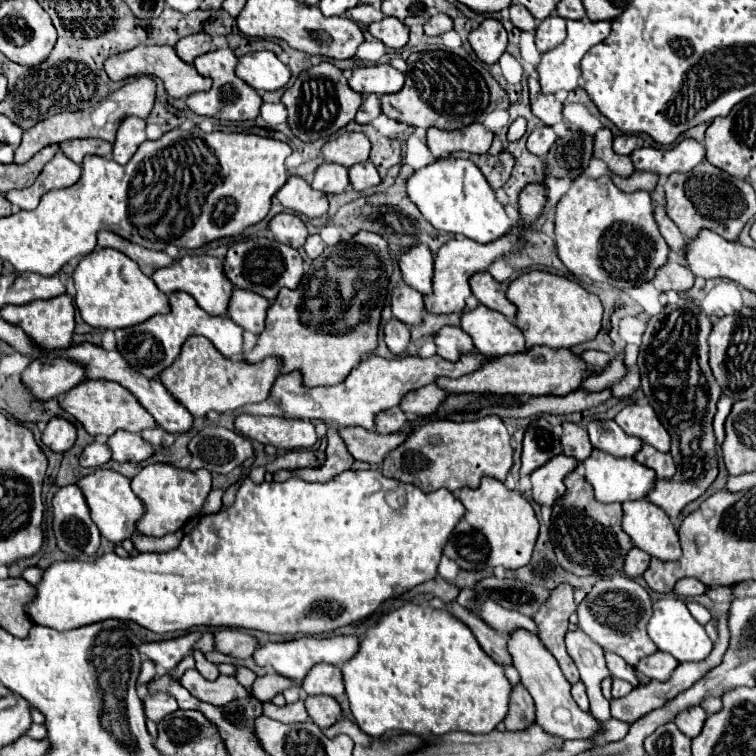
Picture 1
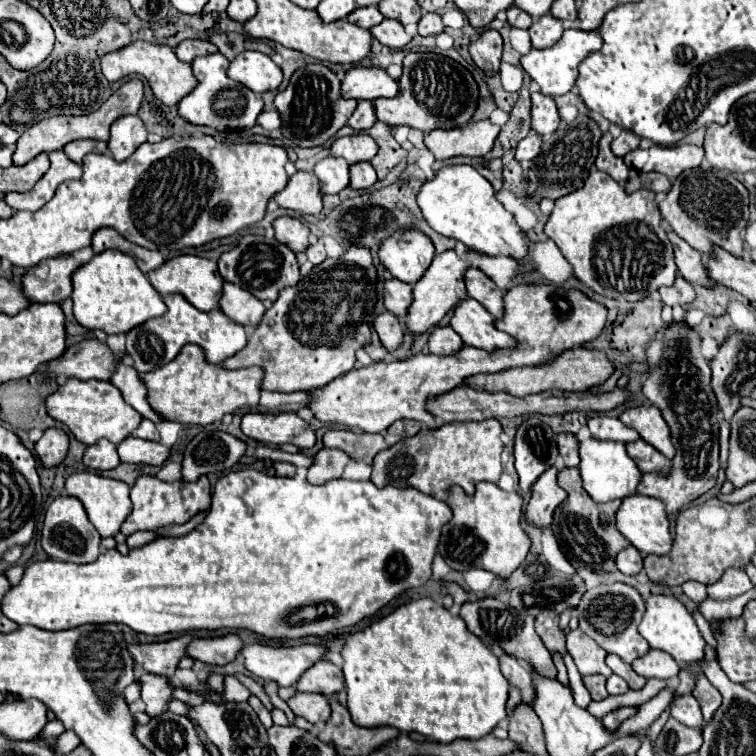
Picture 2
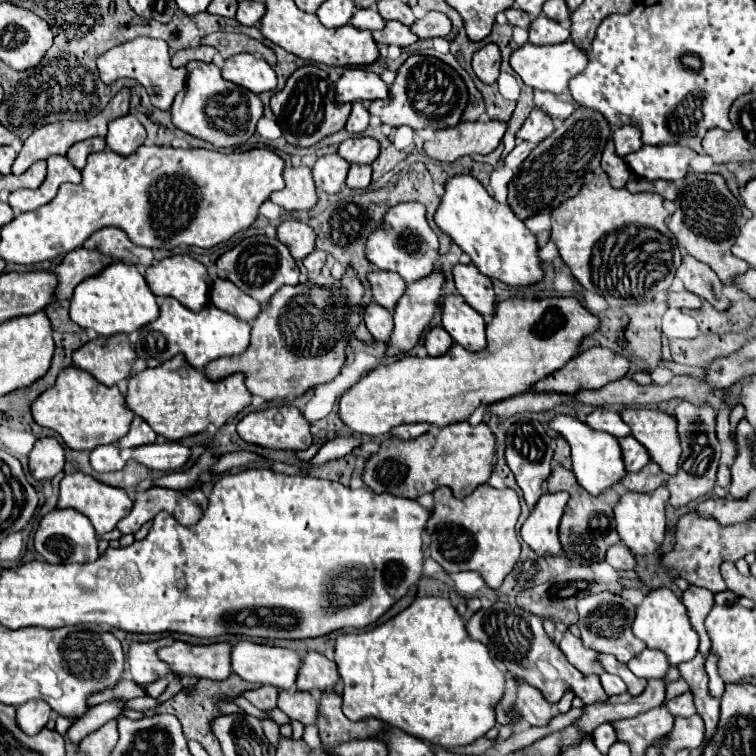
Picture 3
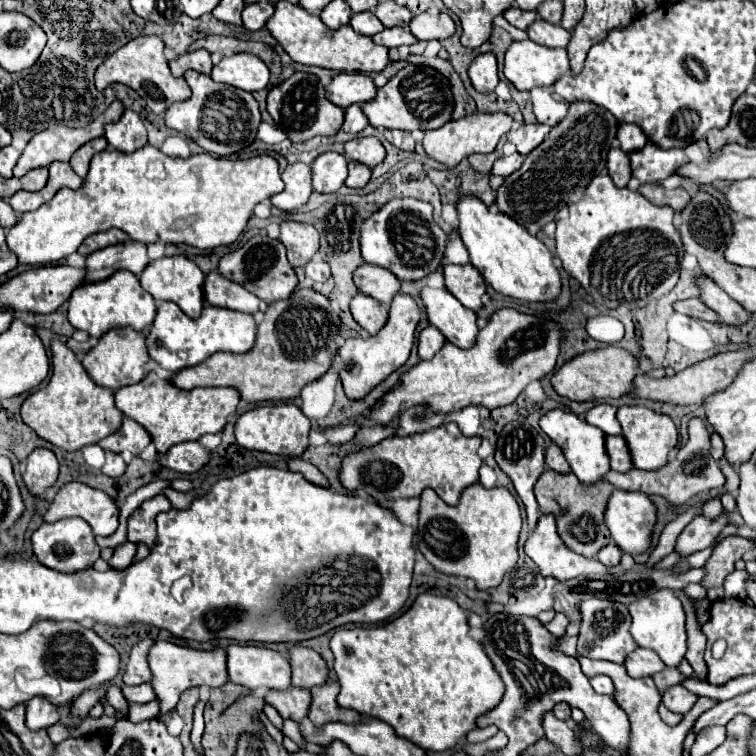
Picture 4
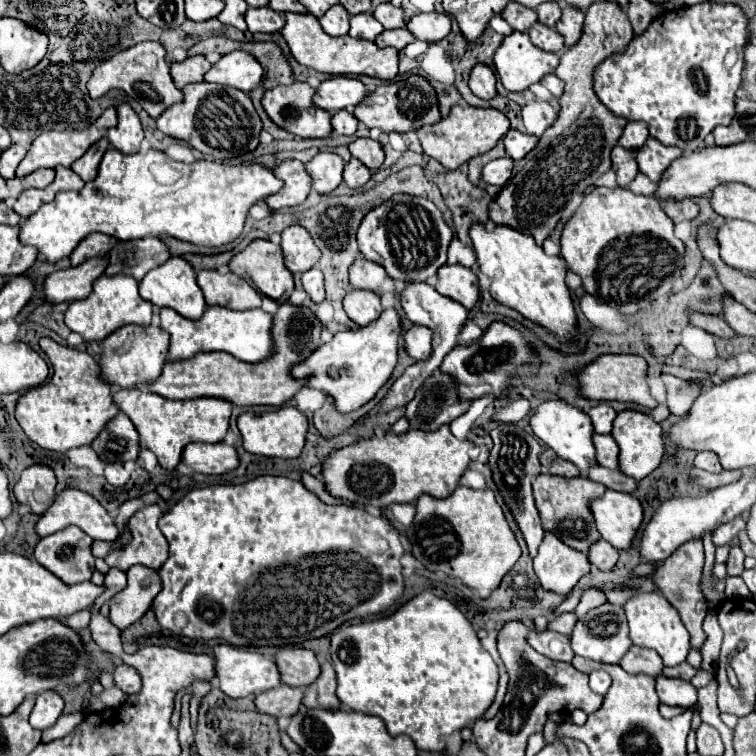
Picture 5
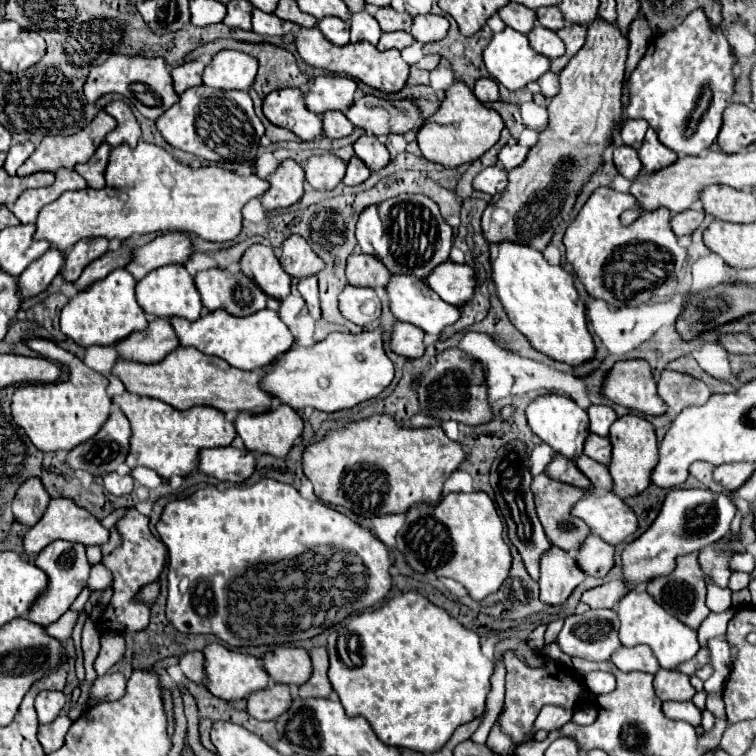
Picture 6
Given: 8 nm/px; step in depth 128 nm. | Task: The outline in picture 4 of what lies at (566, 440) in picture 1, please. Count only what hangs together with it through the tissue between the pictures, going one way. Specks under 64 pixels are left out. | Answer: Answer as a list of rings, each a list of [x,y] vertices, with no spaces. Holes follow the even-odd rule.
[[[554,444],[546,450],[546,466],[558,474],[568,474],[570,472],[570,464],[568,460],[564,458],[564,454],[560,452],[560,448],[556,448]]]

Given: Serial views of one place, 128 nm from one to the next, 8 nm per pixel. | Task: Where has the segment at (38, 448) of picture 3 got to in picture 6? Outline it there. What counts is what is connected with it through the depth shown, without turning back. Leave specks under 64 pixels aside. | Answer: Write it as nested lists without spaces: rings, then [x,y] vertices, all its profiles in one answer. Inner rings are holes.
[[[38,478],[26,480],[18,488],[16,498],[12,500],[12,512],[14,512],[16,522],[20,522],[24,526],[34,526],[46,512],[48,502],[50,502],[50,496],[44,490],[40,480]]]

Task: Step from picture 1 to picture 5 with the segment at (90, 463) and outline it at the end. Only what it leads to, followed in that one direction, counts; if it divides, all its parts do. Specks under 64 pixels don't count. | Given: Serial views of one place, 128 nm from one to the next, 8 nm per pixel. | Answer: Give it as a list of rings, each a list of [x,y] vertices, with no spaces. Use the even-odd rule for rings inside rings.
[[[110,464],[110,466],[106,466],[104,478],[106,478],[108,484],[112,484],[112,486],[118,488],[118,486],[124,486],[128,482],[130,474],[126,472],[126,468],[122,464]]]

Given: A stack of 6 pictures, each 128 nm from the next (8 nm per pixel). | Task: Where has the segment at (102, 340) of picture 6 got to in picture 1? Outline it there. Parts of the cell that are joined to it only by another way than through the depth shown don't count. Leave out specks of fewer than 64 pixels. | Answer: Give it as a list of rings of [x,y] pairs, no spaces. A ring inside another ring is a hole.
[[[94,250],[84,256],[72,274],[76,286],[76,308],[82,320],[94,328],[128,328],[140,324],[156,314],[168,314],[170,304],[164,292],[158,290],[152,278],[148,278],[134,260],[118,250]]]

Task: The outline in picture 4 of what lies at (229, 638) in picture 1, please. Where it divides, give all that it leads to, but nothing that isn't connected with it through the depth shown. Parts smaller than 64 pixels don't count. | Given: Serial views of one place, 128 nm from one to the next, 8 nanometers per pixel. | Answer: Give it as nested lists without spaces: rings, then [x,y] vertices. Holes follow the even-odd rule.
[[[156,642],[150,652],[148,652],[148,666],[152,672],[152,690],[156,694],[156,700],[160,702],[160,712],[158,718],[172,712],[178,704],[178,698],[184,690],[192,688],[192,686],[224,686],[228,682],[228,674],[226,674],[226,652],[222,648],[214,648],[208,652],[202,650],[192,650],[192,648],[184,648],[184,646],[176,646],[172,642]]]

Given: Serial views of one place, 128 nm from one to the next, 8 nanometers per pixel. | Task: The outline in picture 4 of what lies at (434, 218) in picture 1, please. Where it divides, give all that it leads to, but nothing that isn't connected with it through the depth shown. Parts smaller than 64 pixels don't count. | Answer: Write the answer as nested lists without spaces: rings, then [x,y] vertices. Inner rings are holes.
[[[462,196],[456,206],[460,218],[460,238],[470,254],[470,264],[482,274],[496,292],[522,302],[552,302],[560,296],[560,272],[554,266],[554,254],[528,230],[502,212],[492,212],[478,198]]]

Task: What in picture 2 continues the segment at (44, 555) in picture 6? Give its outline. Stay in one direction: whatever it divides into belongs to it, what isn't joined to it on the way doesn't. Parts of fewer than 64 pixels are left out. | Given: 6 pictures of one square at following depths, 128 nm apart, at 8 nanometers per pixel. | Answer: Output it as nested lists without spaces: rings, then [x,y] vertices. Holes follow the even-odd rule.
[[[60,496],[48,506],[44,526],[42,526],[40,544],[42,544],[42,550],[52,560],[60,560],[60,562],[88,564],[88,562],[94,562],[100,554],[100,534],[88,520],[80,500],[76,500],[72,496]]]

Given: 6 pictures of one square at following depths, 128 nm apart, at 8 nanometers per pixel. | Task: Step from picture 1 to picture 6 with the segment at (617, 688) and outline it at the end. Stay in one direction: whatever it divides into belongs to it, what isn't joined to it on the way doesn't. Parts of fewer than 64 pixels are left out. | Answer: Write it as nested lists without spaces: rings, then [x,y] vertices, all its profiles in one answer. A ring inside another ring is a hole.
[[[590,672],[584,676],[584,684],[588,686],[588,690],[592,690],[594,694],[606,694],[614,690],[614,676],[610,672]]]

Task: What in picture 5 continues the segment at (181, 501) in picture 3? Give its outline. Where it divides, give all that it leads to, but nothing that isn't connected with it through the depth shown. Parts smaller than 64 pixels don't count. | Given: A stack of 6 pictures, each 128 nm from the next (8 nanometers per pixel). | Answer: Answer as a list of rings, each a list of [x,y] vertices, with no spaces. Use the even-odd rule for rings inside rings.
[[[156,504],[136,510],[128,520],[130,542],[118,550],[112,550],[104,562],[122,572],[128,572],[128,568],[134,564],[154,570],[162,568],[164,560],[168,560],[168,542],[162,542],[162,532],[158,528],[160,516],[162,510]]]

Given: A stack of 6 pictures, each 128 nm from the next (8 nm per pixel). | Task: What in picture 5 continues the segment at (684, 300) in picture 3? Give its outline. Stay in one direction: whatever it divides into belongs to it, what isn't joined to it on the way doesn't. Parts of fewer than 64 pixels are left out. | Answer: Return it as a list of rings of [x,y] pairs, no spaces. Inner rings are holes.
[[[692,312],[692,314],[690,314],[690,320],[692,320],[694,326],[698,326],[698,328],[702,328],[702,330],[706,330],[706,332],[718,336],[718,338],[730,340],[730,338],[736,336],[736,332],[734,332],[734,330],[726,324],[726,320],[720,318],[720,316],[704,316],[704,314]]]

